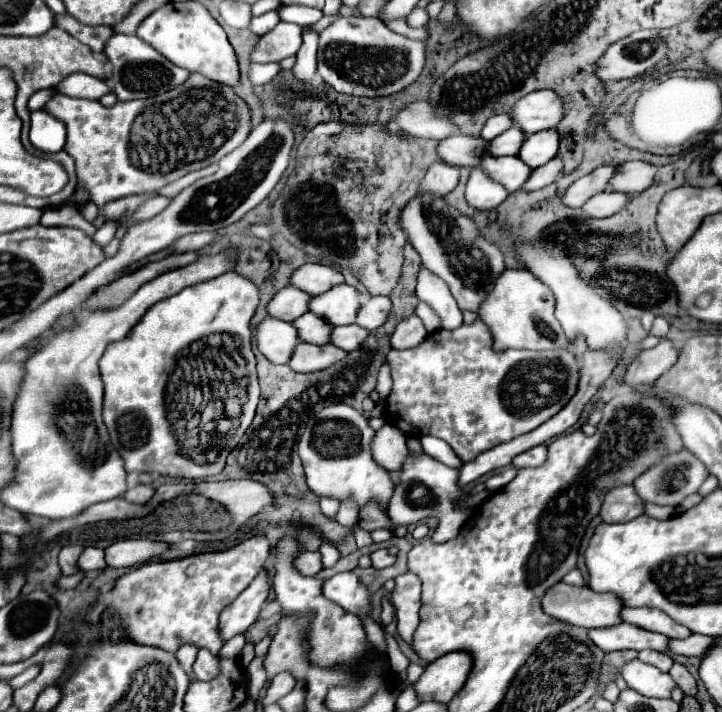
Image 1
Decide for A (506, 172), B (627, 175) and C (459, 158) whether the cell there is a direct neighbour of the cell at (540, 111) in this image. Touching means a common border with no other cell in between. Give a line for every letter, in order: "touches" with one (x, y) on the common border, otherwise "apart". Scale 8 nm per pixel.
A: apart
B: apart
C: apart

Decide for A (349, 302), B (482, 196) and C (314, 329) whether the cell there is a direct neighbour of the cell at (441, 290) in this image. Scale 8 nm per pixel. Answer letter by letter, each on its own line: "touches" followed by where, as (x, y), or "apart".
A: apart
B: apart
C: apart

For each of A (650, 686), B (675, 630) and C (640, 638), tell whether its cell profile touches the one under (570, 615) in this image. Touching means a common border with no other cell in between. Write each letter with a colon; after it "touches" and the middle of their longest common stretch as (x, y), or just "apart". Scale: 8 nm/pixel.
A: apart
B: touches (619, 614)
C: touches (604, 627)

